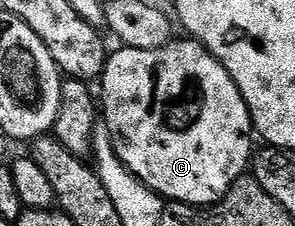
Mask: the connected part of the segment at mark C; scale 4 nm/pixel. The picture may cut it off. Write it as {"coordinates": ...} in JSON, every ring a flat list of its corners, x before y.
{"coordinates":[[190,41,190,43,170,42,168,46,162,47,155,52,131,51,128,58,121,64,119,69,114,69,113,64,106,64,104,71,99,76,101,83,101,99,99,95,99,115,105,118,105,131,109,134,109,143,113,146,113,151,117,154,117,159,122,163,124,170,132,175,138,183,144,185,148,190,156,193,162,200,174,199,177,203,190,203,193,207,209,207,220,204,225,194,237,184,250,170,251,160,254,158,253,139,255,132,253,129,253,118,249,115,249,110,233,82,229,79,229,74,223,69,223,65,218,63,200,43]]}

